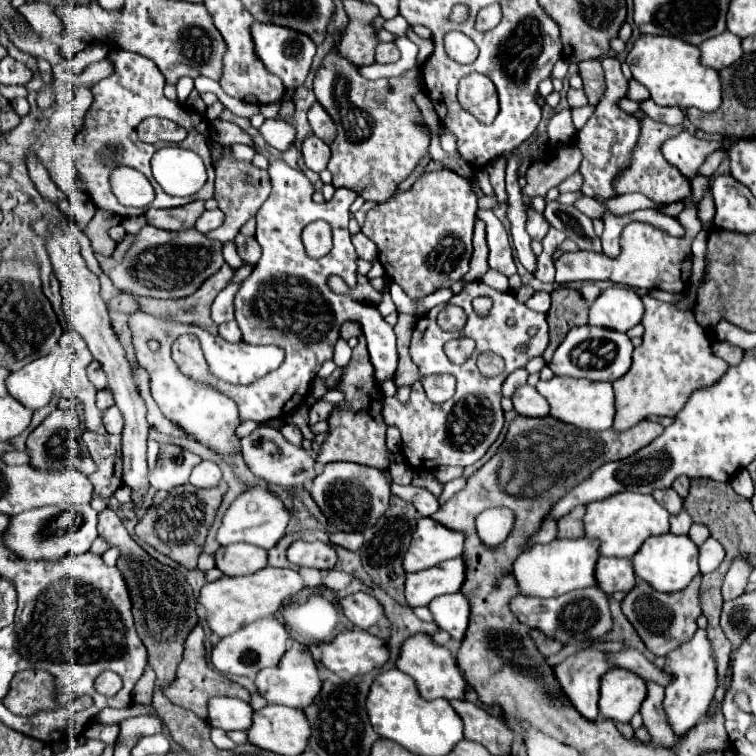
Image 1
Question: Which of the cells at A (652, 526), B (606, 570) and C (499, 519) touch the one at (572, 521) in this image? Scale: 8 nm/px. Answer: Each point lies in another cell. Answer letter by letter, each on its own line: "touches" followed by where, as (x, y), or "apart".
A: touches (582, 521)
B: apart
C: apart

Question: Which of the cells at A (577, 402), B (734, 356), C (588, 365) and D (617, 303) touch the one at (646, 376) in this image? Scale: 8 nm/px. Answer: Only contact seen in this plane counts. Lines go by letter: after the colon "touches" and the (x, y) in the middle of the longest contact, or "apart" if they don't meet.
A: touches (614, 404)
B: touches (717, 356)
C: touches (628, 369)
D: touches (643, 309)

